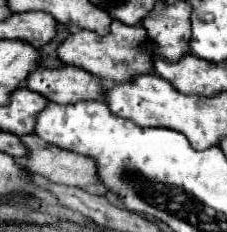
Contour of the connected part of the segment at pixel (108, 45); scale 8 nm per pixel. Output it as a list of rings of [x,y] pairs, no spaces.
[[[113,21],[111,31],[103,37],[93,31],[71,33],[59,45],[57,57],[65,65],[75,65],[103,81],[129,81],[129,77],[135,77],[137,73],[153,71],[153,55],[141,53],[141,49],[137,49],[141,41],[145,41],[145,29],[141,29],[141,25],[125,25],[121,21]]]

